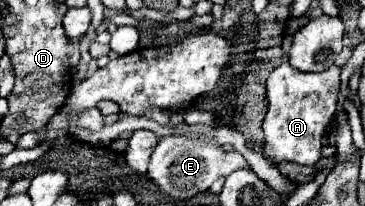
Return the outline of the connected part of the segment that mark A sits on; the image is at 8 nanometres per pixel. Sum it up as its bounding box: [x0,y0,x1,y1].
[264,62,340,166]

